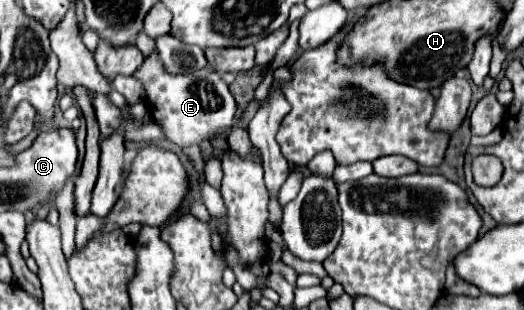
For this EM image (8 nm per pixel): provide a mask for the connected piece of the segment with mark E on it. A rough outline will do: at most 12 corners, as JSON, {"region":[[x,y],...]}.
{"region":[[158,50],[134,78],[166,138],[190,146],[232,126],[216,70],[168,74]]}

